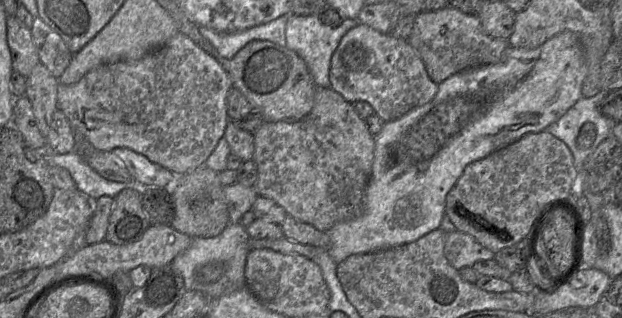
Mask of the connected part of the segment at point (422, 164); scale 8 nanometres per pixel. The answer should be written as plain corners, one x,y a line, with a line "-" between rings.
564,31
547,40
534,49
518,49
508,46
506,57
498,64
469,69
452,75
438,85
438,92
427,104
413,109
399,119
386,122
381,132
375,137
374,160
369,184
366,189
364,210
362,214
349,221
340,222
327,231
331,239
329,255
336,264
354,254
373,253
399,247
414,242
424,235
440,228
445,214
446,197
470,163
483,159
495,151
502,149
527,134
544,131
548,126
558,121
582,97
582,85
587,74
587,68
578,35

